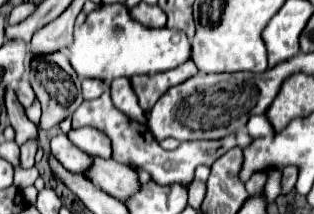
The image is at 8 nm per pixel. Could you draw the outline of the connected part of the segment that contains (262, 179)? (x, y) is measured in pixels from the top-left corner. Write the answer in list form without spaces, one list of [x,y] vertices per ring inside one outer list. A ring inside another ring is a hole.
[[[258,171],[258,173],[250,175],[250,179],[246,181],[246,191],[248,193],[256,193],[256,191],[264,189],[264,185],[266,185],[266,173]]]

